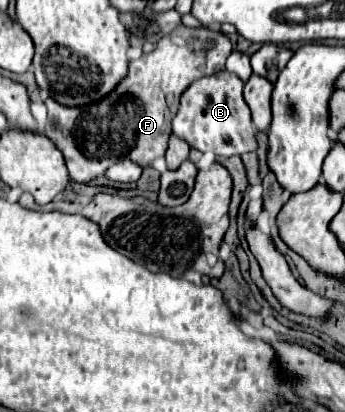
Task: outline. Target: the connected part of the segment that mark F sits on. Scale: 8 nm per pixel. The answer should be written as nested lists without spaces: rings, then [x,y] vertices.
[[[181,24],[171,34],[163,36],[151,54],[143,54],[139,60],[129,62],[129,76],[101,102],[91,104],[87,108],[67,108],[67,106],[61,106],[55,100],[47,98],[45,104],[49,110],[49,120],[47,120],[45,134],[63,152],[71,180],[89,182],[89,180],[105,174],[111,164],[117,164],[119,160],[125,160],[125,158],[139,164],[141,168],[147,168],[147,166],[151,166],[151,162],[155,158],[165,156],[167,140],[171,134],[171,120],[175,118],[175,112],[179,108],[181,92],[193,80],[223,70],[225,60],[229,58],[231,52],[233,52],[233,46],[225,34],[213,32],[209,28],[187,28]]]

